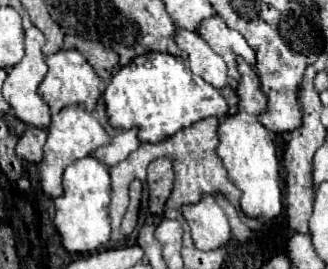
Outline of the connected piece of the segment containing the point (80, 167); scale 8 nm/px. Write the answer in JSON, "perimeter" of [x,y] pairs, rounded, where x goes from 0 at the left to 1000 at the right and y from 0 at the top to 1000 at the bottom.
{"perimeter":[[[268,576],[256,591],[226,599],[195,636],[195,725],[165,747],[171,807],[165,836],[189,881],[189,911],[213,941],[268,941],[323,911],[335,888],[335,636],[293,584]]]}

